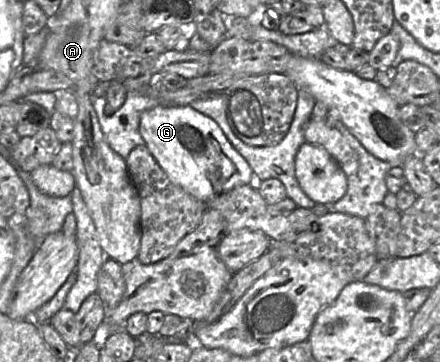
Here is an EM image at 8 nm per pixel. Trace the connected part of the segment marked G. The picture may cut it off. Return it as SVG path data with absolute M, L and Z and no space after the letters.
M157 105L140 116L139 133L172 183L207 203L236 186L248 185L252 169L217 123L188 105Z

